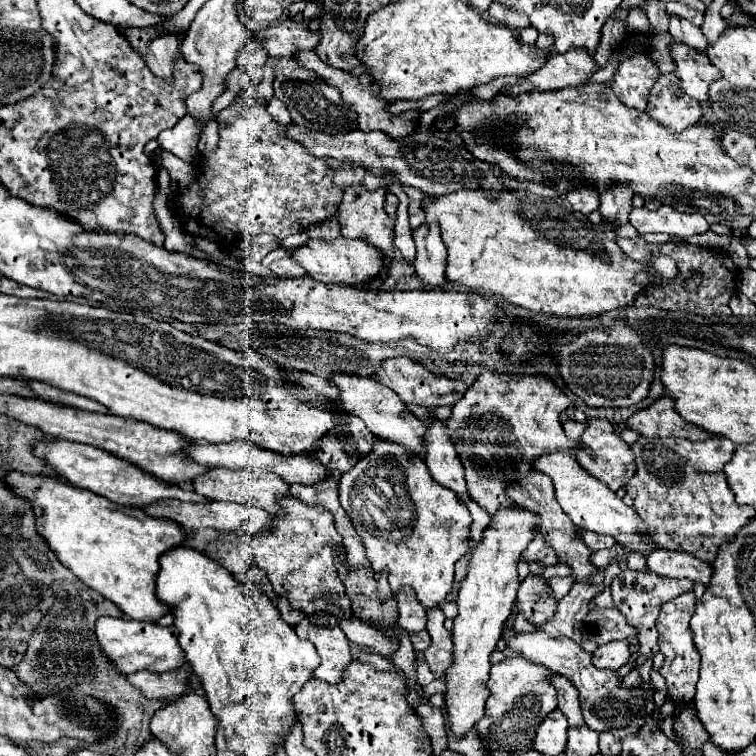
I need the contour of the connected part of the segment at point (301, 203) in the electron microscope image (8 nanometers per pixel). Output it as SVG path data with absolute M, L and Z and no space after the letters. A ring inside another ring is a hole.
M256 103L246 107L234 123L220 129L220 143L218 149L212 153L212 163L206 161L206 165L202 165L198 181L192 183L190 189L180 193L176 199L180 209L188 217L186 229L190 235L208 237L218 245L222 245L224 235L232 239L238 235L244 237L270 233L282 241L288 235L302 233L314 223L322 223L336 215L338 203L342 201L342 191L354 183L364 181L366 171L362 171L362 167L316 159L300 143L280 137L280 127L282 125L266 113L266 105Z

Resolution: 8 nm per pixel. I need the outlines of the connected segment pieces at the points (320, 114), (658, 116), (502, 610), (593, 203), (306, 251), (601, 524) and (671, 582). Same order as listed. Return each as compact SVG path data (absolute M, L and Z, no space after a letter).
M270 57L268 63L274 67L274 95L286 105L290 111L290 117L294 123L308 127L312 131L326 131L326 133L346 133L358 127L356 115L344 105L340 99L340 93L326 85L320 77L316 77L312 71L300 67L294 59L286 57Z
M664 73L650 89L646 113L664 127L670 127L672 131L682 131L702 117L702 107L696 99L690 99L680 89L674 75Z
M506 507L492 515L482 539L470 549L468 575L458 591L458 615L454 619L454 665L446 671L446 705L450 725L456 735L464 735L484 715L484 703L490 695L486 689L490 671L490 653L502 637L502 625L508 619L518 591L518 559L538 533L538 515L526 507Z
M576 189L576 191L570 191L566 195L566 199L570 201L570 205L580 211L582 215L588 215L590 211L596 211L598 209L598 193L594 189Z
M342 235L336 239L310 239L306 245L288 251L290 257L302 265L312 279L318 279L322 283L342 283L342 285L360 285L366 281L376 279L382 273L382 255L378 249L364 241L344 239Z
M554 451L554 455L540 455L532 463L538 471L550 475L556 489L556 499L562 505L562 509L570 515L576 527L582 531L594 531L594 533L608 533L616 537L618 543L622 543L628 551L642 551L648 555L654 547L648 539L640 537L638 533L646 533L646 525L638 519L636 511L628 507L614 491L610 491L604 483L598 483L598 479L592 479L586 475L586 469L578 465L578 461L572 455L566 455L566 451Z
M626 569L622 571L610 585L612 589L612 599L614 605L618 607L618 611L622 611L622 615L626 615L626 619L630 619L630 623L634 623L634 627L638 627L638 653L640 657L652 659L654 653L658 651L658 631L656 631L656 617L662 609L662 605L686 591L694 589L694 581L690 579L666 579L662 575L654 575L652 571L634 571L634 569Z

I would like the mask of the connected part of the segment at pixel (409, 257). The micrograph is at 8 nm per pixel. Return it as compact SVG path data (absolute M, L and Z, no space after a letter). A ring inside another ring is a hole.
M389 181L389 190L399 199L399 206L395 218L394 245L401 252L404 259L412 263L416 256L416 246L409 225L409 198L400 183Z

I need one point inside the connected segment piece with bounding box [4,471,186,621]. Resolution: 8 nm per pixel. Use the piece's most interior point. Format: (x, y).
(113, 549)

